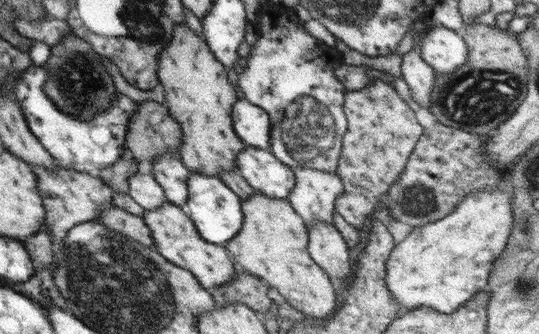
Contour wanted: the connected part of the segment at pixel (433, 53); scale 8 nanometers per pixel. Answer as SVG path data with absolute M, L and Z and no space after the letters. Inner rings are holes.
M429 23L422 37L421 56L436 73L452 73L468 59L462 32Z

